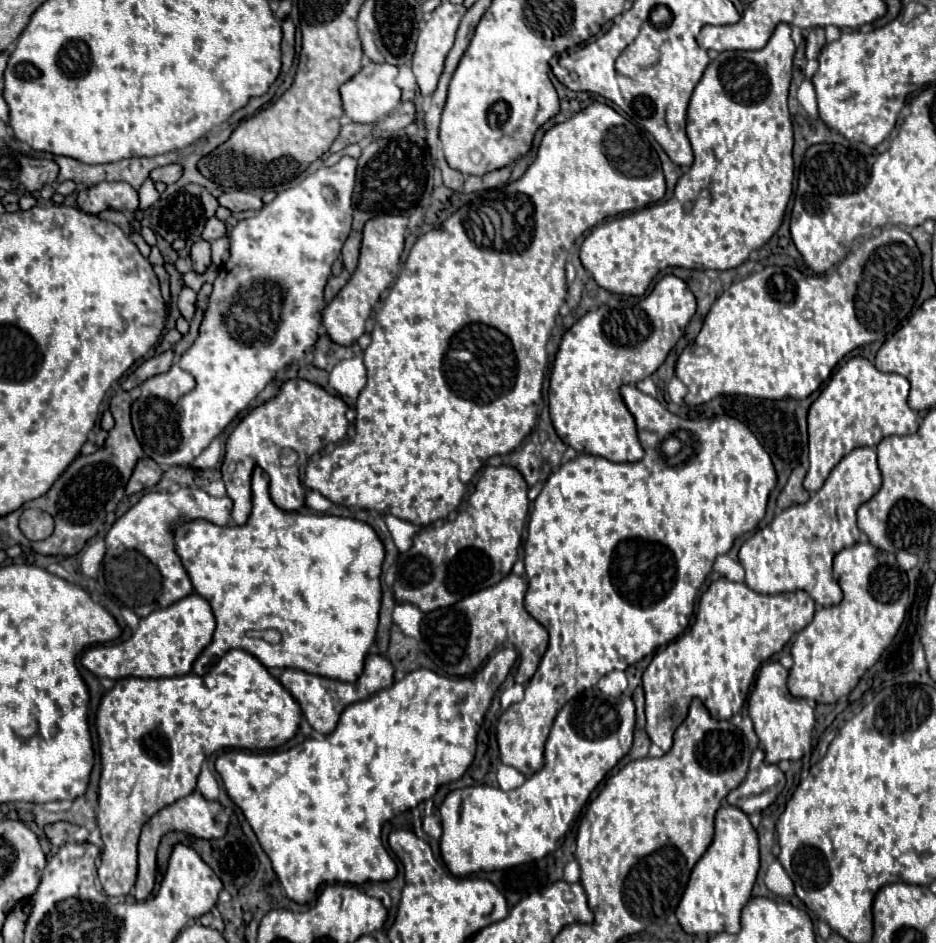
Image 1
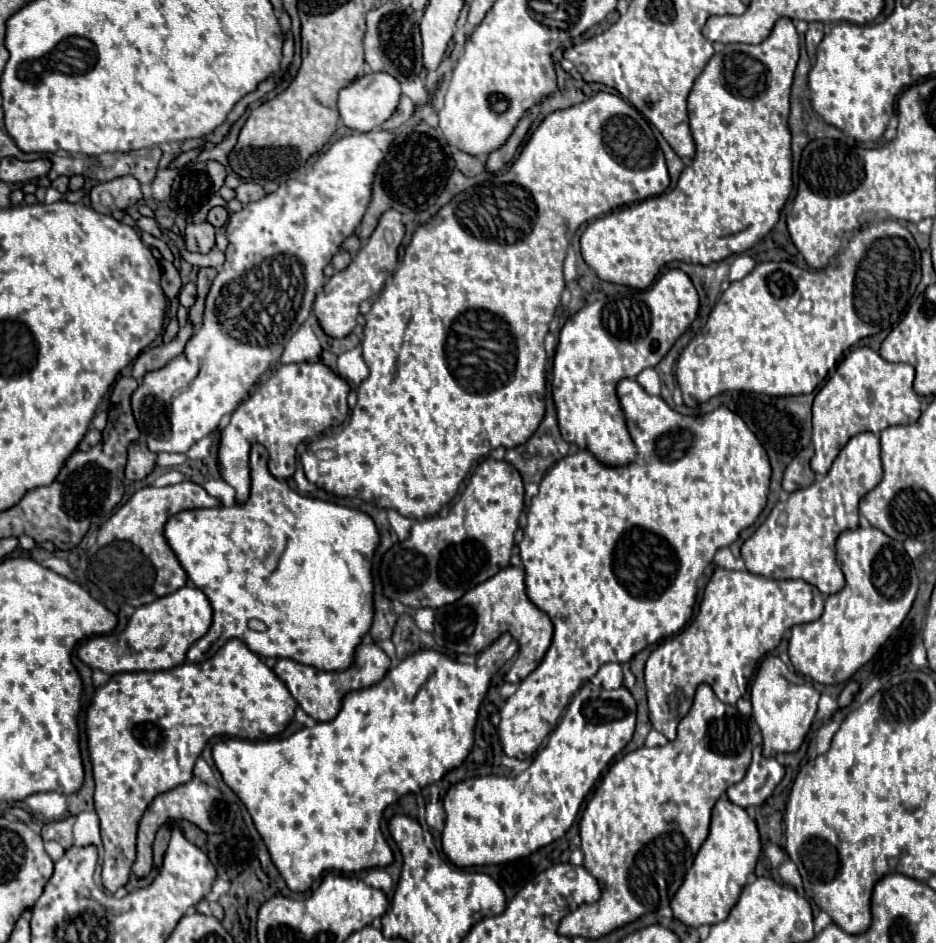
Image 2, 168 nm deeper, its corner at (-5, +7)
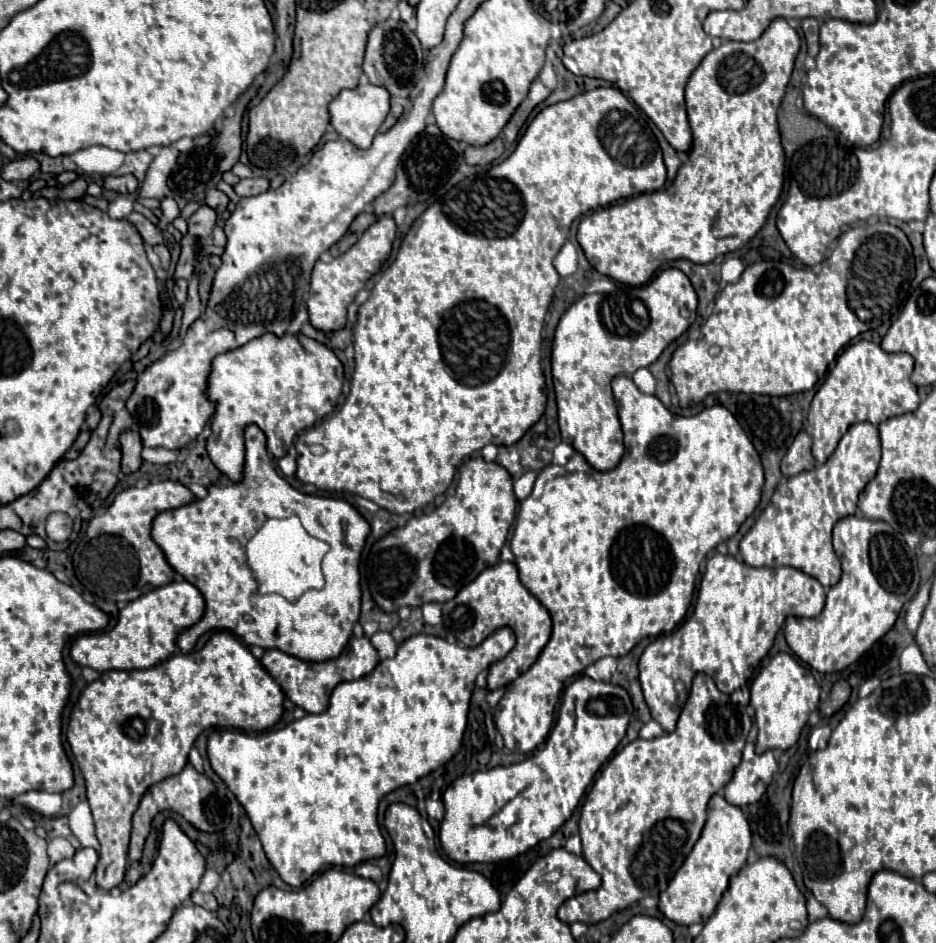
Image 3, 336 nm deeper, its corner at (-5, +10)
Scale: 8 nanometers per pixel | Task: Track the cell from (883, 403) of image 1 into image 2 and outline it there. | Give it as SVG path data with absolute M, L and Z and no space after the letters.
M856 347L852 349L836 367L834 375L826 381L826 385L816 393L816 399L812 404L812 443L814 443L814 457L810 461L812 471L818 477L824 477L828 473L828 465L836 459L836 453L856 435L860 433L882 433L886 427L892 425L910 425L920 419L920 401L918 395L912 389L914 383L914 369L904 363L888 363L884 361L874 349L870 347Z

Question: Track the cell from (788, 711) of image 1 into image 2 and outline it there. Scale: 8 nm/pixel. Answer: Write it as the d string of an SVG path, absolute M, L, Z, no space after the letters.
M768 655L756 673L756 679L750 687L752 715L764 735L764 755L774 757L776 753L794 753L804 743L806 733L810 731L812 719L816 715L820 693L814 689L812 681L792 671L780 657Z

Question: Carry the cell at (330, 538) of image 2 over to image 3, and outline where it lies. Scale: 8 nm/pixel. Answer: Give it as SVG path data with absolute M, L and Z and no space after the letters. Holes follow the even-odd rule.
M250 424L244 436L246 462L242 480L228 484L214 482L208 486L204 498L196 498L176 510L160 512L152 522L152 540L160 546L168 564L186 582L192 582L206 600L204 616L194 626L180 632L176 646L180 652L190 652L200 636L214 630L228 630L246 646L260 646L264 650L278 648L300 660L324 662L338 658L360 616L358 560L366 536L370 534L370 524L346 500L294 490L276 472L276 462L266 450L266 436L256 424ZM294 514L300 516L308 534L330 544L324 562L326 586L306 592L296 604L278 594L256 596L258 584L246 566L244 546L264 520Z

